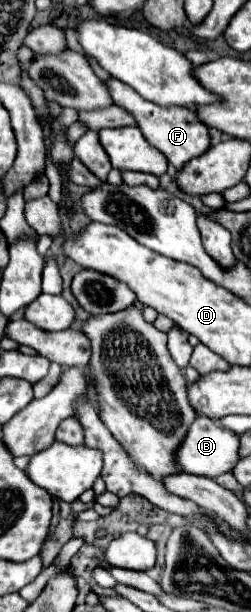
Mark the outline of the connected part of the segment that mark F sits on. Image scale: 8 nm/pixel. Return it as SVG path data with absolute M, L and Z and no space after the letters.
M110 78L104 84L110 92L110 98L112 98L114 106L120 106L120 108L124 108L126 112L130 112L134 116L136 126L140 128L144 138L154 148L158 148L168 158L168 162L172 166L180 168L188 160L192 160L192 158L196 158L196 156L200 156L202 152L208 150L208 146L210 146L208 128L196 120L196 114L190 108L176 108L176 106L162 108L158 104L152 104L150 100L144 100L142 96L136 96L136 92L132 92L132 88L128 88L126 84L120 84L120 80Z

